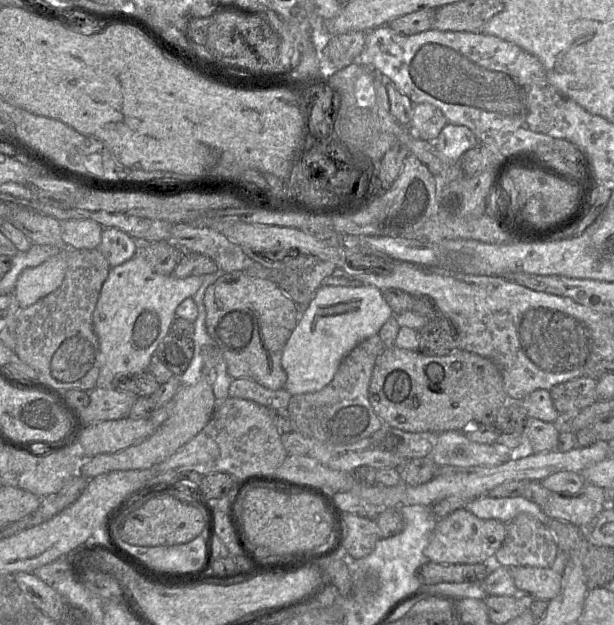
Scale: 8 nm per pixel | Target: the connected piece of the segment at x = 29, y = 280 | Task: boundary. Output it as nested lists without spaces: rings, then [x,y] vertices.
[[[66,249],[35,267],[24,269],[15,284],[14,296],[26,308],[58,289],[67,270]]]

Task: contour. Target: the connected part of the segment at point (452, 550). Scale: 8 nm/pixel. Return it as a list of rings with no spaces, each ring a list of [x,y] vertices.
[[[465,507],[456,509],[438,520],[424,555],[432,562],[451,564],[491,563],[506,536],[506,523],[495,519],[481,519]]]

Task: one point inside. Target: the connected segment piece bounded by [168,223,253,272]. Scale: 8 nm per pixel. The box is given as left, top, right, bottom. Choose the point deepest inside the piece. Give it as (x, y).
(201, 239)

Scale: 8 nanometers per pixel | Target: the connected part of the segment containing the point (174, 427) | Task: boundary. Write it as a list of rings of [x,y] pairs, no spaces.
[[[204,379],[191,386],[181,386],[174,396],[174,409],[171,416],[143,442],[113,453],[98,454],[79,463],[78,473],[87,480],[115,470],[148,469],[166,460],[184,444],[195,437],[210,421],[217,408],[211,385]]]

